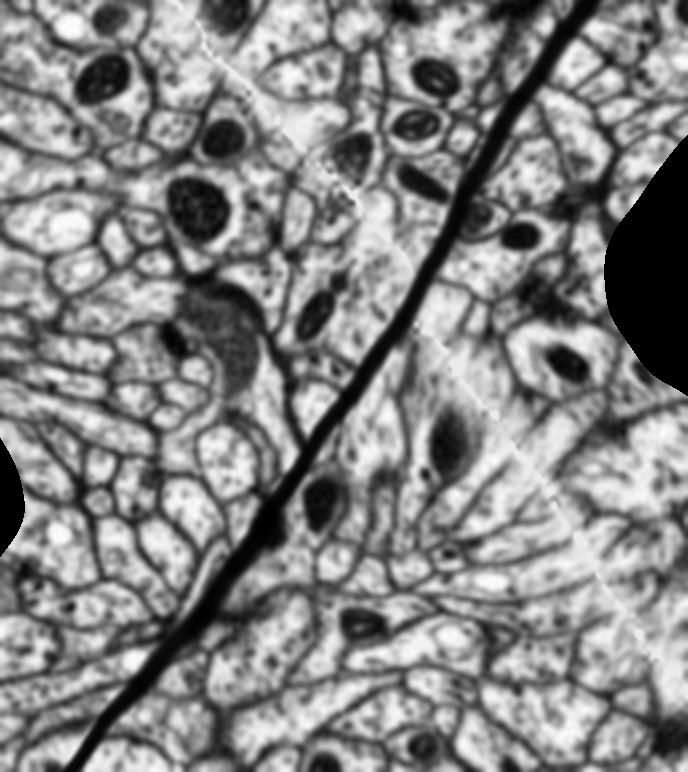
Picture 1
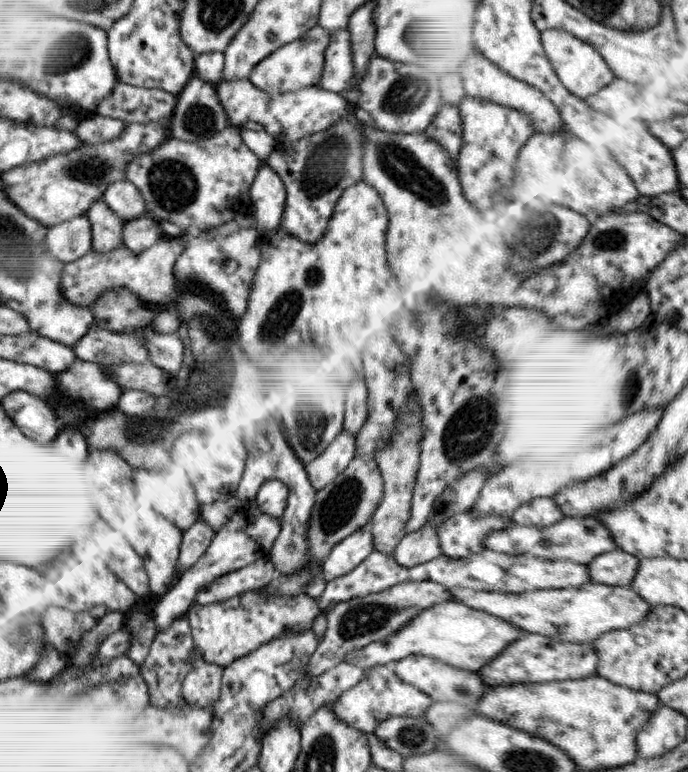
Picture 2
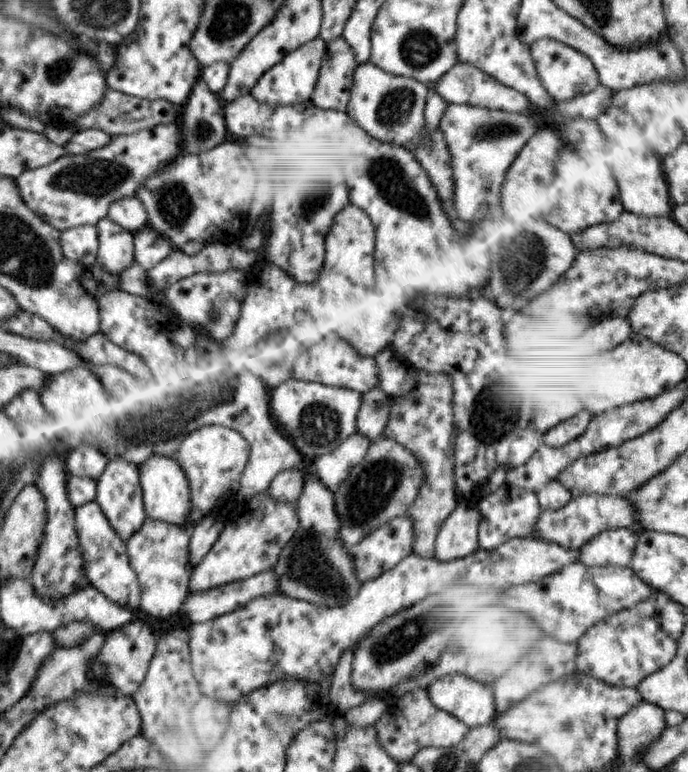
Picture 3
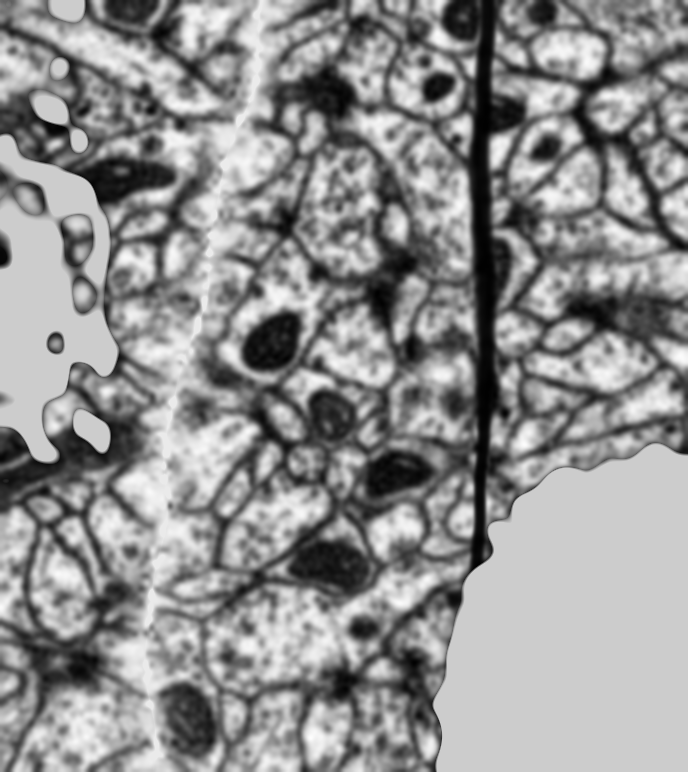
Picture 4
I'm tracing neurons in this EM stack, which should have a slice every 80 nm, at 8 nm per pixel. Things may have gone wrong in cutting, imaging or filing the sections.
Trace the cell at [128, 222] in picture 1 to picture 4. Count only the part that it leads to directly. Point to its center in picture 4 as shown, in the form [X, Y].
[151, 225]

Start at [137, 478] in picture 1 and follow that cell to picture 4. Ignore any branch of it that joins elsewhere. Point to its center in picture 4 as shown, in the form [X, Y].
[121, 540]

